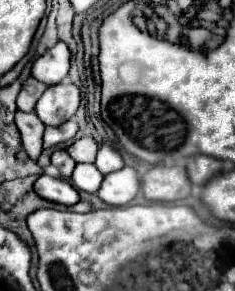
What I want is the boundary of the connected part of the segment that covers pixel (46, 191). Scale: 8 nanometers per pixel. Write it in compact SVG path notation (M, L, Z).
M47 174L37 178L35 192L45 200L65 204L65 206L71 206L71 204L79 202L79 192L73 188L71 182L67 182L63 178L51 178Z

